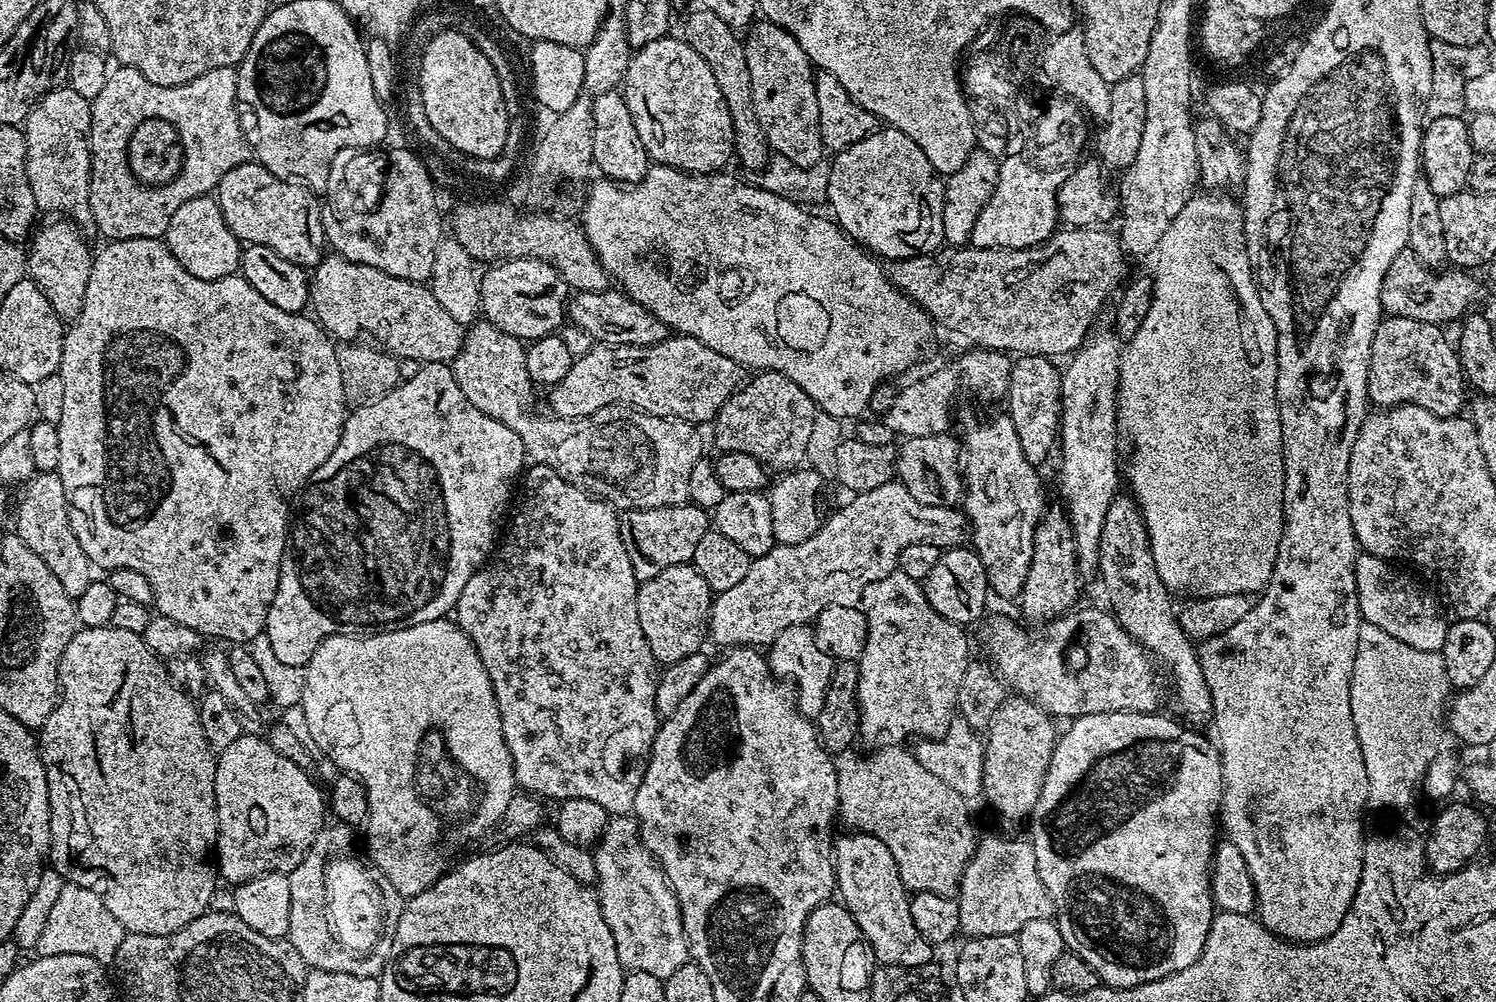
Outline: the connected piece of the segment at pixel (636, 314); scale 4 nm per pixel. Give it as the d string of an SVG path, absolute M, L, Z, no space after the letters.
M619 290L607 292L578 292L566 305L566 316L571 327L586 330L593 342L600 346L650 346L668 339L670 330L646 306L638 306Z

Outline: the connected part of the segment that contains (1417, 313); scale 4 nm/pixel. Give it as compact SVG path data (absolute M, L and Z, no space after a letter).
M1402 251L1394 262L1390 262L1390 270L1386 270L1382 278L1380 307L1390 316L1448 326L1451 320L1459 321L1479 305L1476 303L1480 300L1480 284L1472 276L1475 275L1468 270L1436 271L1427 268L1418 262L1413 252Z

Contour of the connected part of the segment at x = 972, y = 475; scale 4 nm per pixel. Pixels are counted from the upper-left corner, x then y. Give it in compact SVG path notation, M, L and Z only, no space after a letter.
M1000 414L993 420L988 420L985 424L976 424L968 433L962 437L962 475L963 475L963 499L962 511L966 517L967 523L970 525L970 541L971 547L978 554L978 558L982 558L982 566L986 566L986 578L988 579L989 589L993 593L996 592L1000 596L1019 597L1022 586L1026 582L1026 574L1030 574L1030 562L1034 554L1034 534L1036 527L1040 524L1040 518L1046 511L1046 503L1044 504L1044 484L1040 481L1037 465L1030 463L1026 458L1026 454L1022 454L1022 445L1018 442L1018 434L1014 431L1014 422L1006 414Z

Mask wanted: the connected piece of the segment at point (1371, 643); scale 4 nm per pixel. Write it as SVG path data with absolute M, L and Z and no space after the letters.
M1361 623L1354 670L1348 681L1354 730L1358 730L1362 762L1366 762L1368 804L1408 808L1416 800L1416 791L1421 791L1431 759L1442 744L1440 724L1442 728L1450 693L1443 655L1414 650L1406 642L1390 638L1386 630Z

